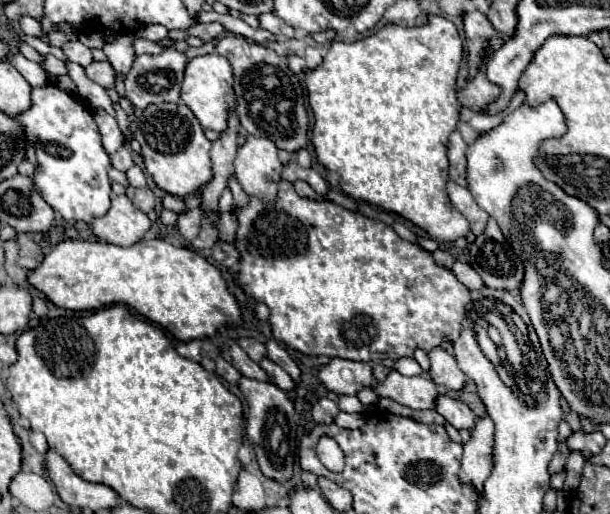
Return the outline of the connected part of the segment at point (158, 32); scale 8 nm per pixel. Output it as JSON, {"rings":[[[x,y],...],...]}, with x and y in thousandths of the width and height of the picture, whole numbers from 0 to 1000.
{"rings":[[[241,49],[228,60],[228,72],[244,76],[244,80],[264,80],[264,76],[277,72],[277,60],[267,49]]]}

